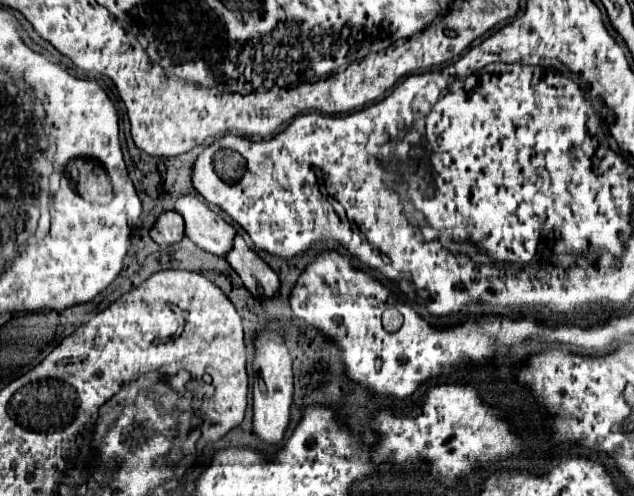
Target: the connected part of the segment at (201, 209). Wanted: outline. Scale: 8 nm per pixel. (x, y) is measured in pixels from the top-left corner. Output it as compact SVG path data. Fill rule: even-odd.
M181 196L175 200L175 210L185 220L185 236L189 236L203 250L225 256L231 248L235 226L195 196Z

